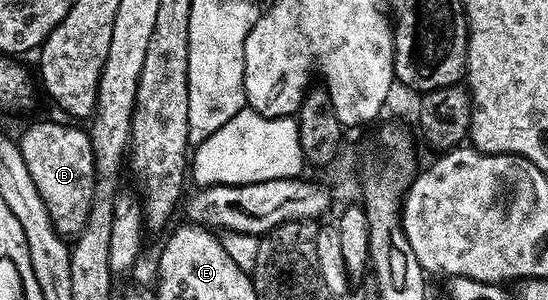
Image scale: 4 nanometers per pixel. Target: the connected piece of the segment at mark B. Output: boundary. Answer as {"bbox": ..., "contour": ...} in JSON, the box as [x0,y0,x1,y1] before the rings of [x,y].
{"bbox":[17,123,95,237],"contour":[[[67,123],[33,124],[18,137],[17,149],[28,165],[56,232],[62,237],[74,237],[85,229],[89,209],[95,200],[95,158],[90,134],[79,128],[82,126]]]}

